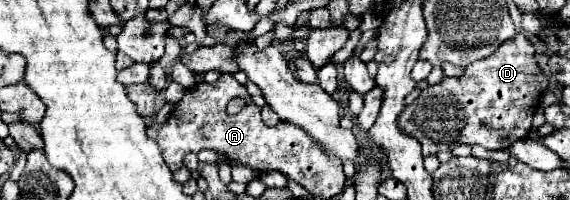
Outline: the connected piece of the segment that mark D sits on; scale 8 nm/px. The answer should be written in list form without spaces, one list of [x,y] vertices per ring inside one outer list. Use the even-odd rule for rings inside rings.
[[[516,32],[514,38],[508,42],[502,42],[502,46],[484,60],[474,62],[466,68],[462,78],[444,78],[440,84],[434,84],[410,104],[400,114],[400,128],[414,136],[422,144],[422,154],[436,154],[442,150],[454,150],[460,144],[478,144],[486,150],[506,150],[516,140],[528,136],[532,116],[540,104],[540,96],[544,88],[548,86],[546,76],[540,72],[540,64],[536,62],[536,48],[530,44],[530,40],[524,36],[524,32]]]

